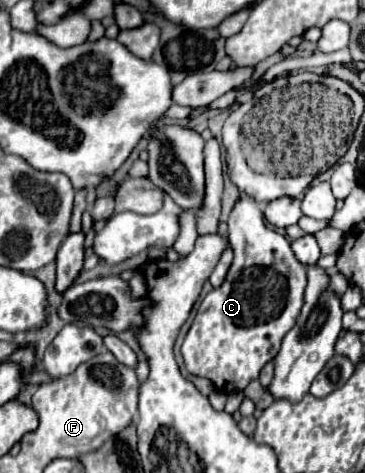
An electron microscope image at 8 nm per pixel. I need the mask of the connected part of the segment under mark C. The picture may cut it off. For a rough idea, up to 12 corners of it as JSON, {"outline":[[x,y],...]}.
{"outline":[[241,193],[235,259],[181,345],[245,389],[299,319],[307,267]]}

